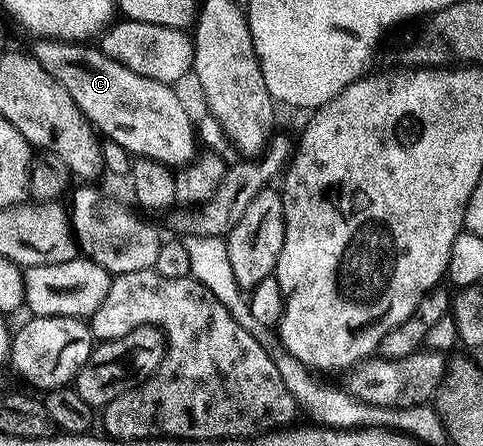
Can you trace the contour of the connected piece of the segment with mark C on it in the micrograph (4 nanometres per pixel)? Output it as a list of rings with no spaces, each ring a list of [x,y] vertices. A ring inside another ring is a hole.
[[[51,40],[40,45],[33,52],[34,60],[69,90],[73,102],[77,102],[93,129],[117,142],[117,146],[130,152],[132,157],[181,166],[196,151],[191,120],[172,85],[133,74],[133,70],[121,66],[98,47],[87,48],[91,46],[66,40]]]

